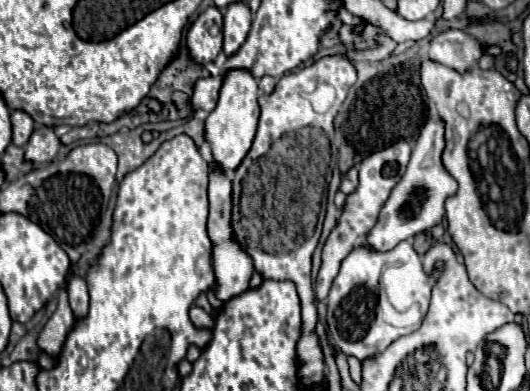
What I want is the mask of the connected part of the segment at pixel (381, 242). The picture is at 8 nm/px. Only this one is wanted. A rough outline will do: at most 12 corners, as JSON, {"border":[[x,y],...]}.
{"border":[[428,113],[366,247],[390,251],[444,219],[456,179]]}

